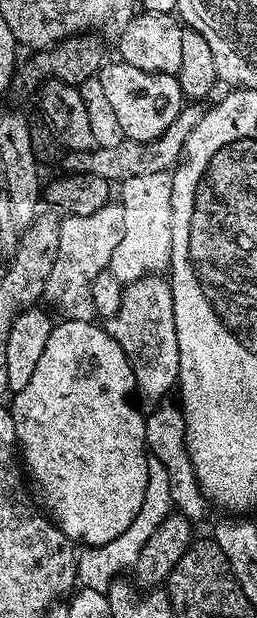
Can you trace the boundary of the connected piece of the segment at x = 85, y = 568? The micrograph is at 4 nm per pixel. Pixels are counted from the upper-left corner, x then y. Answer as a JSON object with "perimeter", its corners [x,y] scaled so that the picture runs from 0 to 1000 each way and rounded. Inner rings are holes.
{"perimeter":[[[580,743],[568,806],[553,806],[553,825],[537,825],[521,845],[506,845],[506,851],[490,851],[490,858],[475,858],[475,864],[459,864],[459,871],[409,880],[331,885],[300,898],[296,937],[307,950],[416,960],[420,950],[455,935],[479,934],[525,916],[537,909],[537,896],[553,896],[553,883],[568,883],[584,864],[599,864],[599,858],[615,858],[615,851],[630,851],[638,840],[673,833],[673,828],[669,807],[661,806],[661,773],[646,773],[646,761],[630,754],[630,748]]]}

